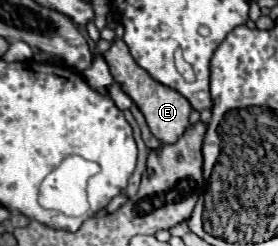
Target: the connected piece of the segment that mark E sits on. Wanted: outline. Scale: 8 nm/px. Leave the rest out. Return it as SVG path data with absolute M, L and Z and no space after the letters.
M115 38L111 42L111 48L107 52L103 52L103 58L105 62L109 64L109 70L111 70L111 76L115 82L119 82L123 86L123 90L133 98L133 102L139 106L139 110L143 112L153 136L159 140L159 142L165 142L165 144L171 144L171 142L177 142L179 136L183 134L183 130L189 126L189 114L191 114L191 104L189 100L179 94L177 90L169 88L169 86L163 86L161 82L153 80L149 76L149 72L145 72L129 54L127 50L127 44L121 40L121 38Z

